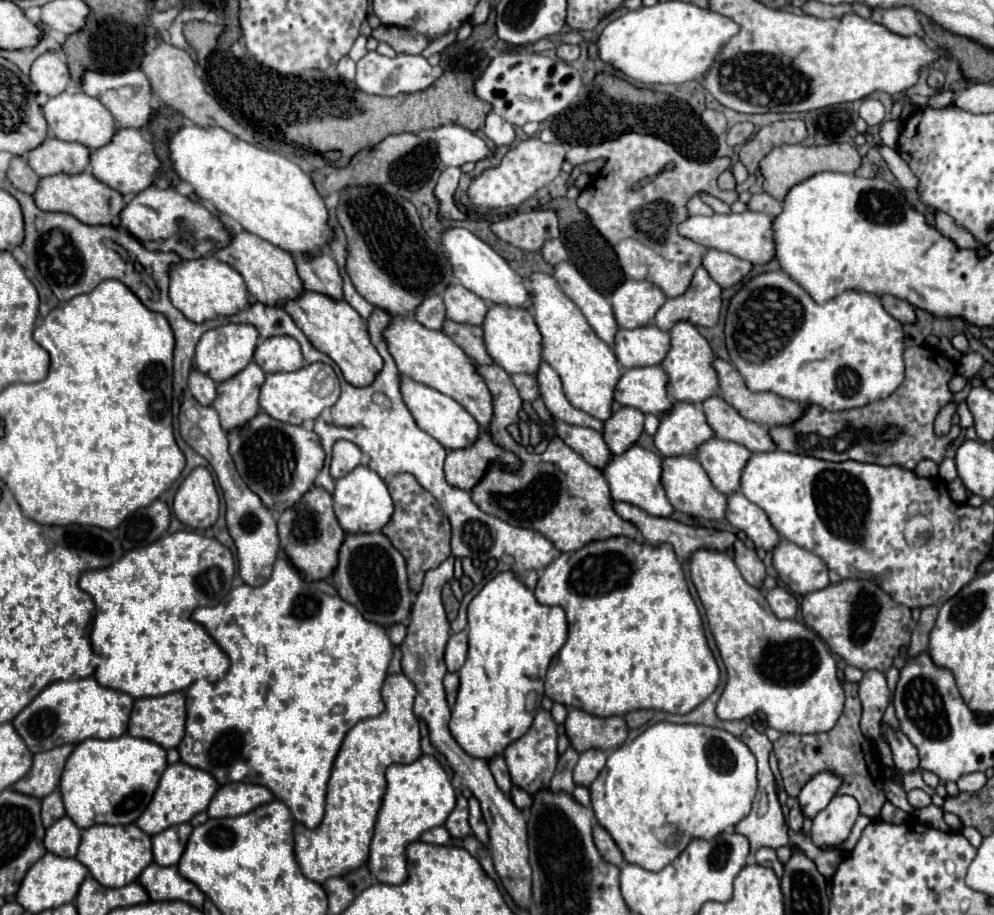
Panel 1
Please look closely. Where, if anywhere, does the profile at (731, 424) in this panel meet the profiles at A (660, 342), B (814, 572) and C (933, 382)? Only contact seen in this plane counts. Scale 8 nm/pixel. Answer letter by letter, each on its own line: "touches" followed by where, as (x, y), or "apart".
A: apart
B: apart
C: touches (772, 439)

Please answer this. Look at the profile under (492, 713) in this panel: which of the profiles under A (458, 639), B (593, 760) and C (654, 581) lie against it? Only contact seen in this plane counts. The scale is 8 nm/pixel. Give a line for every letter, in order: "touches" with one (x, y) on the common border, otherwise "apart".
A: touches (467, 650)
B: apart
C: touches (566, 634)

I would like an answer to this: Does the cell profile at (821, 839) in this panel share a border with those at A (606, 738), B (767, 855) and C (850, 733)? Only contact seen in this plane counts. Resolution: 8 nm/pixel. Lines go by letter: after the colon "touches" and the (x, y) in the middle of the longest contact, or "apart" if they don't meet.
A: apart
B: apart
C: touches (854, 798)

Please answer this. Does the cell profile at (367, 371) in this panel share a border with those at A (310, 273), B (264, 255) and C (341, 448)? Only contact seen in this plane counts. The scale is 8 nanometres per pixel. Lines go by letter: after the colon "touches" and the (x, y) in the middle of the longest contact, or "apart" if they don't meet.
A: touches (324, 295)
B: touches (294, 297)
C: apart

